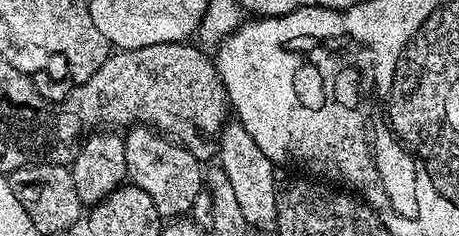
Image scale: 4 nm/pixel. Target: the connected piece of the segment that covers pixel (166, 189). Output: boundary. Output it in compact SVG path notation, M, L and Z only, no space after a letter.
M132 126L124 136L128 180L137 184L158 206L161 217L184 218L191 213L194 198L205 187L201 161L170 136L147 126Z

